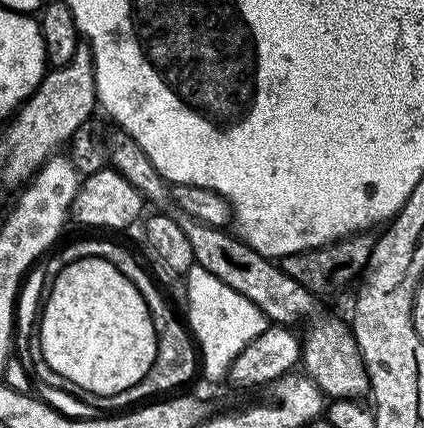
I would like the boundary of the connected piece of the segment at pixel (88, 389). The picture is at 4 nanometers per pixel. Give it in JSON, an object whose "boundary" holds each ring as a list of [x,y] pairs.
{"boundary":[[[87,257],[72,261],[53,278],[46,306],[42,309],[42,326],[38,329],[38,341],[42,344],[42,357],[54,373],[71,381],[83,394],[95,393],[111,397],[120,391],[128,391],[152,367],[158,350],[158,336],[150,318],[148,307],[140,291],[105,257]]]}

